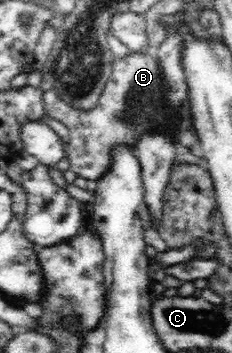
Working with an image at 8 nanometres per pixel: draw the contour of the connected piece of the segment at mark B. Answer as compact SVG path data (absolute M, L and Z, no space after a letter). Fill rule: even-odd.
M129 51L123 58L113 58L111 74L103 91L93 106L73 105L53 90L42 91L45 114L61 121L70 131L67 146L70 170L95 184L115 165L120 150L135 150L141 139L147 136L169 137L178 151L198 151L200 135L192 114L189 90L181 96L181 102L172 102L173 84L165 75L163 63L157 52Z

